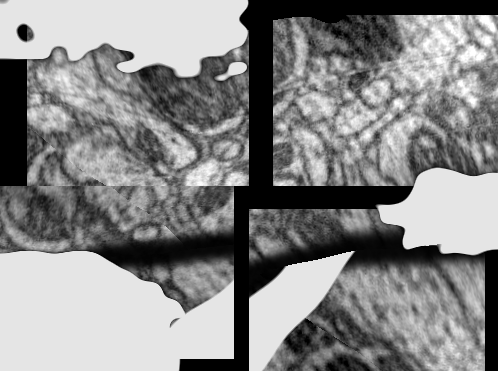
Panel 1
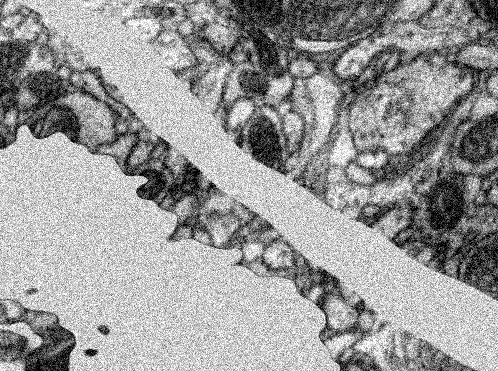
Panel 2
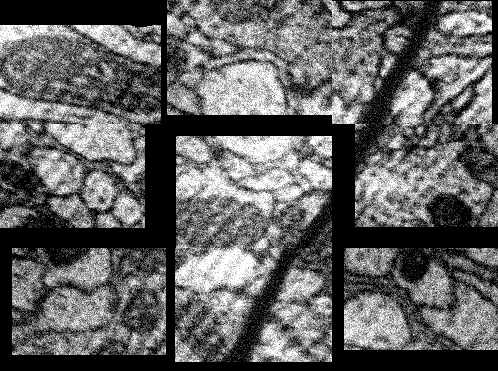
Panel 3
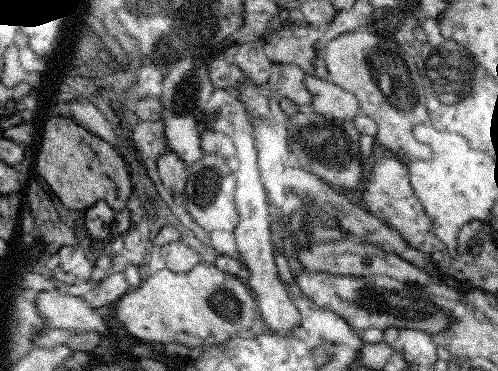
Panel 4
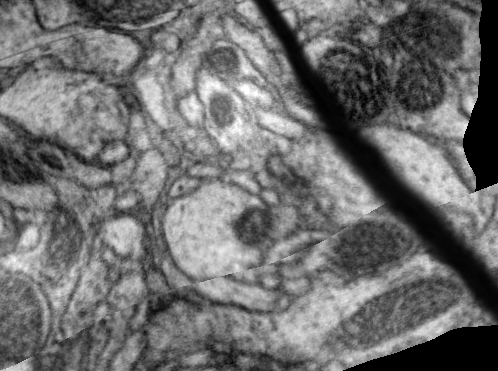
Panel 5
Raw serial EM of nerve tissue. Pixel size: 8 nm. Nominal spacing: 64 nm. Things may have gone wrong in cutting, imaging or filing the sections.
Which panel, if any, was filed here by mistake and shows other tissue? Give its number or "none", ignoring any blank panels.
3

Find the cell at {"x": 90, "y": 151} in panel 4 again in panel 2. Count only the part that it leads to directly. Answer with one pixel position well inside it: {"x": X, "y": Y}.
{"x": 396, "y": 113}

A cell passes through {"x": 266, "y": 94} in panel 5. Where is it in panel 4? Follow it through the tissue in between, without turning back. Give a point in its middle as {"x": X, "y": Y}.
{"x": 220, "y": 144}

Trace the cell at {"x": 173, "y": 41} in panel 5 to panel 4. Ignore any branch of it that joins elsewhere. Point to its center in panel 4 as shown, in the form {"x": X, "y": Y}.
{"x": 150, "y": 109}

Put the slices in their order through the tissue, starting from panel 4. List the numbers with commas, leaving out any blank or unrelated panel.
4, 2, 1, 5

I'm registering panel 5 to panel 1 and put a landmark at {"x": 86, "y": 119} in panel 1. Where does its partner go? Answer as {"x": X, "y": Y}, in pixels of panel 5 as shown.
{"x": 21, "y": 68}

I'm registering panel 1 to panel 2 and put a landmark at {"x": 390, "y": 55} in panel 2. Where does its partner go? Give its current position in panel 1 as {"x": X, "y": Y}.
{"x": 144, "y": 140}

